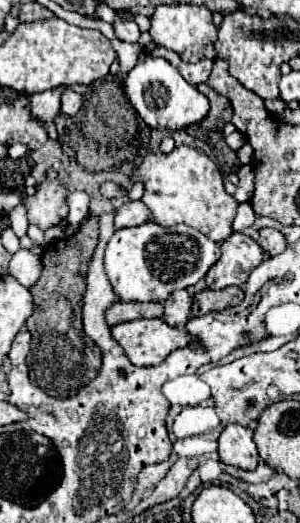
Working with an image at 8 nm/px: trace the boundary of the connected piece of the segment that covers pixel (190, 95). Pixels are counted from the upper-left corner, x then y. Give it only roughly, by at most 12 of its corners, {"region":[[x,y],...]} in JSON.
{"region":[[139,55],[125,91],[153,129],[203,121],[209,99],[171,63]]}

